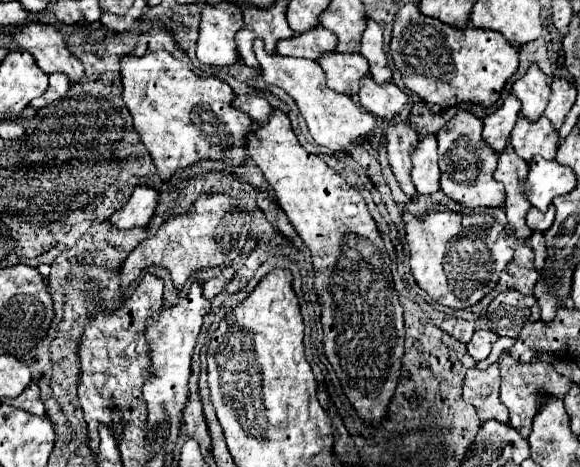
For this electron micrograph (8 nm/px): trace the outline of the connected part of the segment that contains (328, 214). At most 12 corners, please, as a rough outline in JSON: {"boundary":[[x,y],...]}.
{"boundary":[[285,112],[247,154],[311,250],[325,356],[381,422],[403,308],[361,198]]}

